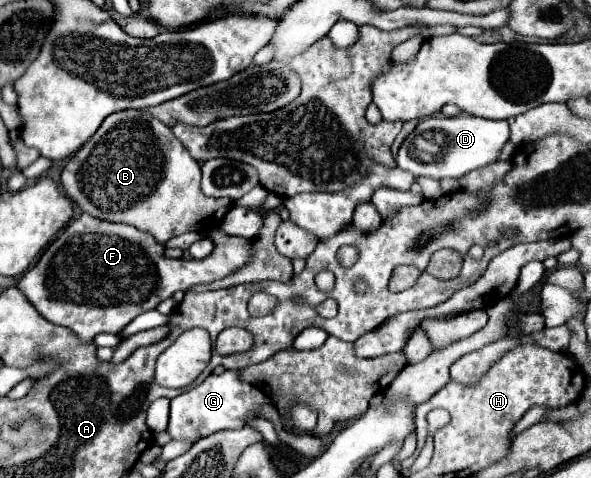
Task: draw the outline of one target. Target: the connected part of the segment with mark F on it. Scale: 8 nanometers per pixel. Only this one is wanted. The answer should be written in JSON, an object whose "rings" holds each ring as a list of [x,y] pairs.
{"rings":[[[88,213],[70,221],[68,227],[58,235],[54,243],[40,255],[38,263],[26,271],[18,283],[18,289],[28,297],[28,301],[48,319],[50,323],[74,329],[82,341],[92,341],[98,333],[120,333],[134,317],[144,311],[156,309],[156,305],[176,291],[188,291],[198,283],[218,281],[238,271],[252,259],[252,245],[244,237],[234,237],[224,233],[220,227],[212,233],[214,251],[204,259],[166,259],[164,245],[156,243],[152,235],[124,223],[100,221]]]}

